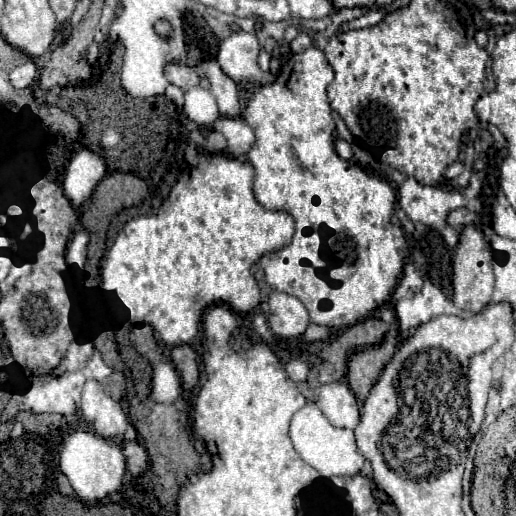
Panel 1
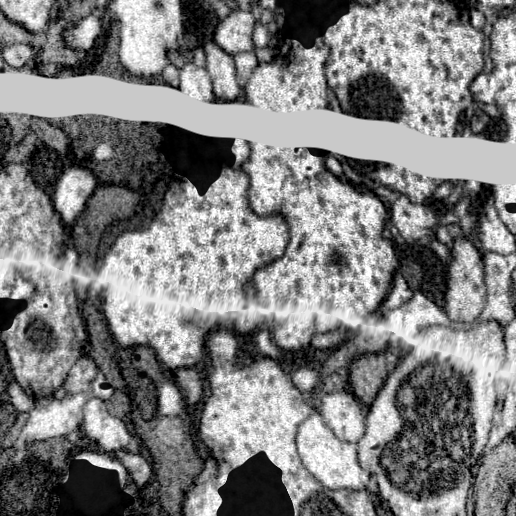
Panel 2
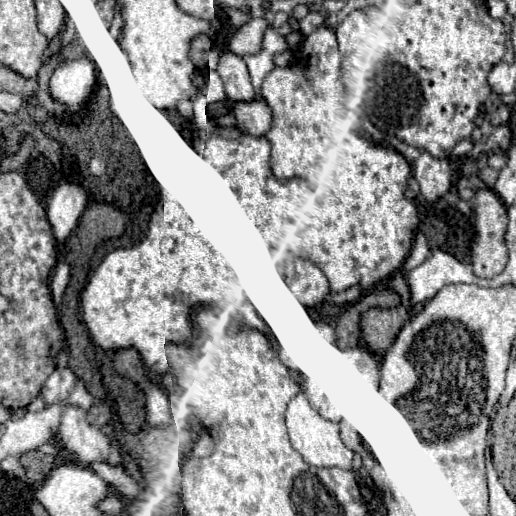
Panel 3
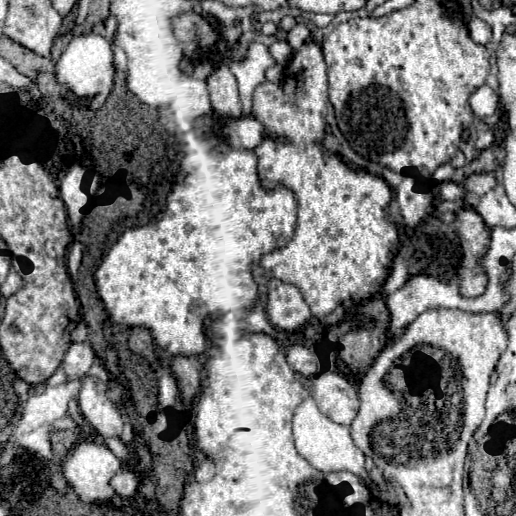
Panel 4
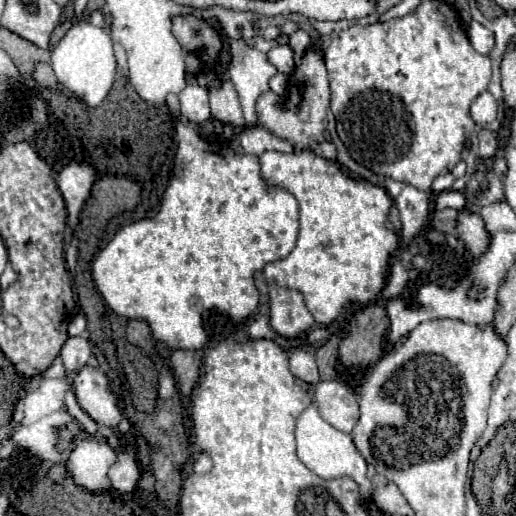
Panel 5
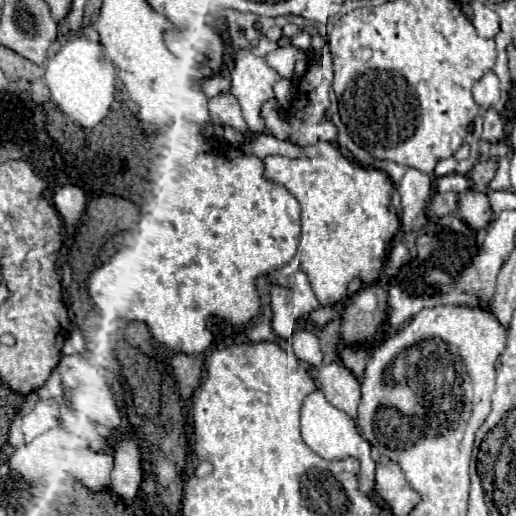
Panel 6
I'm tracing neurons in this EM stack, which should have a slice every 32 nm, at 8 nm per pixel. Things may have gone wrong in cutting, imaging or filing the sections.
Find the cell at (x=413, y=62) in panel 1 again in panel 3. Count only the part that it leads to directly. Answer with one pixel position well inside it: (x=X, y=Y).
(x=420, y=62)

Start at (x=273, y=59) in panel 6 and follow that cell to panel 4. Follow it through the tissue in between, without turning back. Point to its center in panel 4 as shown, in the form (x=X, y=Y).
(x=280, y=51)

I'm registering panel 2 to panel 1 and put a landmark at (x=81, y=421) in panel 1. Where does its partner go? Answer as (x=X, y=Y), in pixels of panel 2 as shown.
(x=85, y=441)

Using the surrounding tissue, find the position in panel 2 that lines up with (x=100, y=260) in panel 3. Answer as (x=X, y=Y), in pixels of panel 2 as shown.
(x=107, y=245)

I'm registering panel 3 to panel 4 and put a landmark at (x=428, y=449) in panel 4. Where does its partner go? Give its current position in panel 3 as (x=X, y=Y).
(x=450, y=423)

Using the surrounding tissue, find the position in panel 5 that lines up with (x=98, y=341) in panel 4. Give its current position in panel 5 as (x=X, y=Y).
(x=96, y=334)

